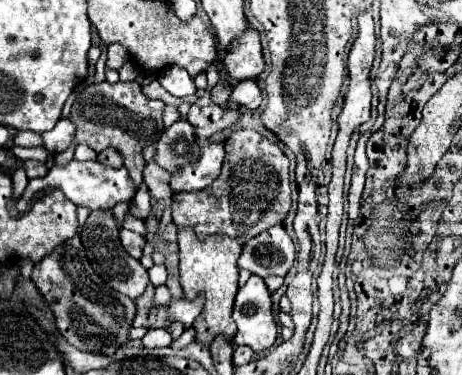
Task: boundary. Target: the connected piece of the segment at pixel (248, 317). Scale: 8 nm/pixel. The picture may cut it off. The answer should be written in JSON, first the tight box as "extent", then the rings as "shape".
{"extent":[232,276,278,352],"shape":[[[250,276],[244,288],[238,290],[232,316],[238,326],[234,336],[236,346],[248,346],[254,352],[262,352],[274,344],[278,328],[272,318],[272,298],[262,278]]]}

